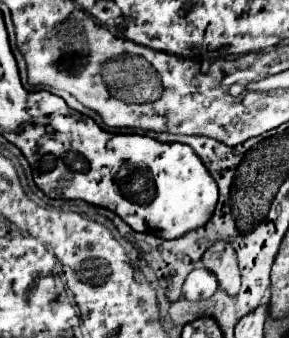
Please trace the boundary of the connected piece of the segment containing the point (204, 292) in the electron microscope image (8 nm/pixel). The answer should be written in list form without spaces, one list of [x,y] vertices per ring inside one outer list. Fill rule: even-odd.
[[[196,268],[188,274],[182,288],[182,296],[186,300],[206,300],[216,290],[218,290],[218,280],[214,278],[214,274],[208,272],[206,268]]]

